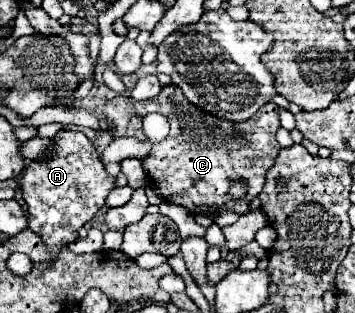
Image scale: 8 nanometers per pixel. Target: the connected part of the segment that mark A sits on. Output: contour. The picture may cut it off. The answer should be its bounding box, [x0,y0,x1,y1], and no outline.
[20,130,114,256]

